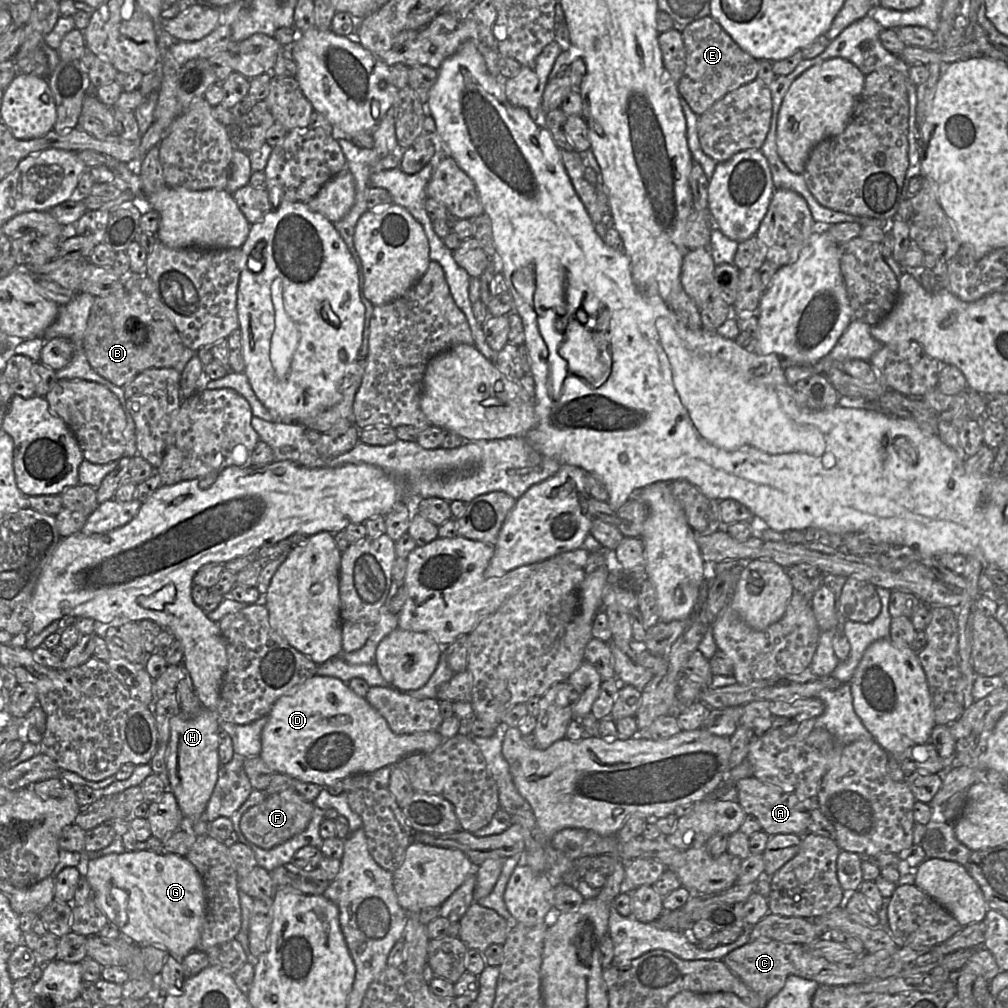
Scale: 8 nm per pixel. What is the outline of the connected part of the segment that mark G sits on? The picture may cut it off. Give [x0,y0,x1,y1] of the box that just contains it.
[80,851,205,959]

